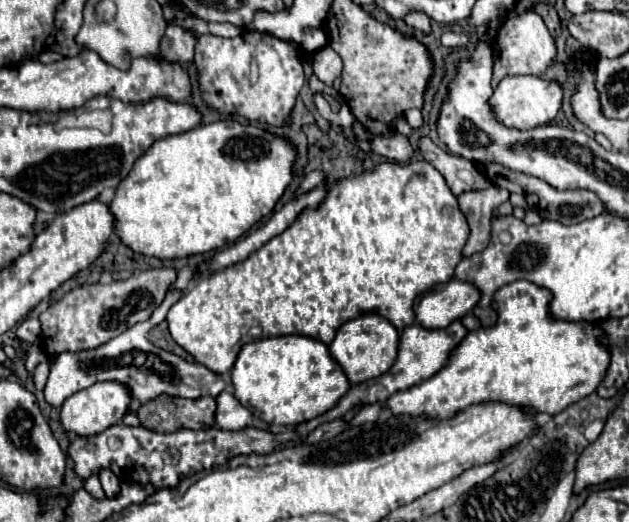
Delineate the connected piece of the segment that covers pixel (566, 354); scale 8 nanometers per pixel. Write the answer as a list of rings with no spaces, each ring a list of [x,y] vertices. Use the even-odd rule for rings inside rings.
[[[514,281],[498,289],[492,301],[492,307],[496,307],[498,311],[498,323],[488,329],[470,331],[468,337],[454,349],[448,365],[438,375],[406,391],[394,393],[386,401],[386,407],[394,415],[408,413],[412,417],[428,415],[448,419],[474,403],[506,401],[510,405],[530,409],[530,413],[556,415],[568,405],[594,393],[598,389],[598,381],[606,377],[606,365],[610,365],[610,353],[606,353],[606,345],[598,345],[598,337],[602,337],[602,327],[590,321],[574,323],[552,317],[550,297],[552,293],[548,289],[542,289],[532,281]]]

